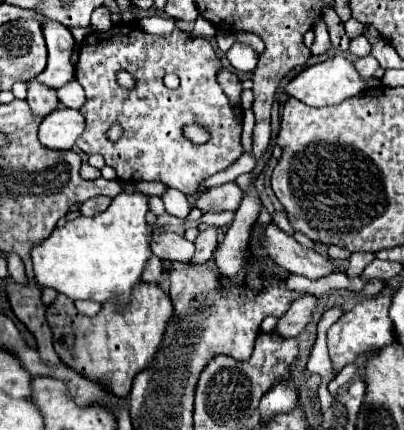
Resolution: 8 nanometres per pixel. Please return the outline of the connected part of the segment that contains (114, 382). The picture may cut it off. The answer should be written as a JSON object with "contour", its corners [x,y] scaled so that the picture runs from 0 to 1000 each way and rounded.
{"contour":[[[356,656],[337,660],[337,679],[327,684],[327,707],[317,707],[317,716],[257,707],[233,740],[218,740],[188,721],[168,688],[144,684],[114,726],[114,744],[134,772],[134,809],[153,842],[218,884],[248,893],[267,888],[267,907],[297,930],[317,921],[332,874],[386,828],[416,735],[426,735],[421,688],[396,665]]]}

